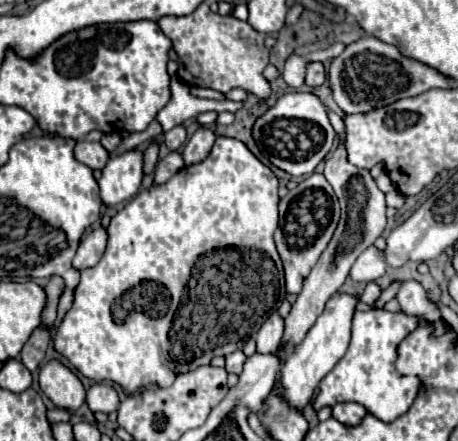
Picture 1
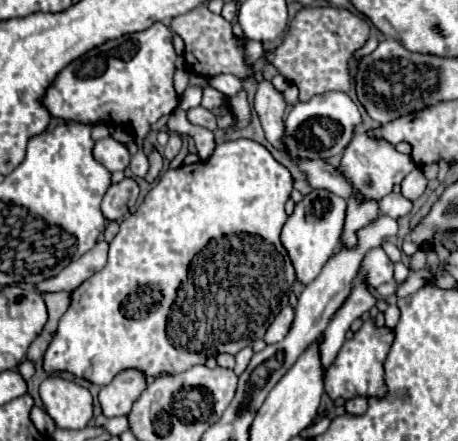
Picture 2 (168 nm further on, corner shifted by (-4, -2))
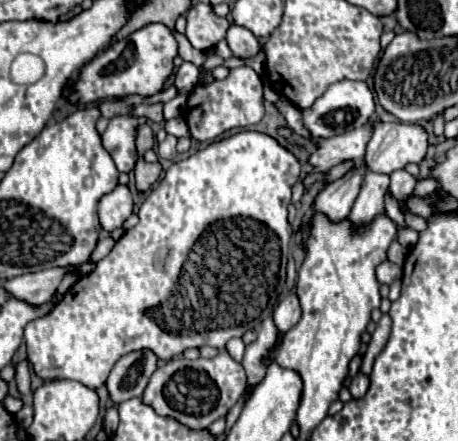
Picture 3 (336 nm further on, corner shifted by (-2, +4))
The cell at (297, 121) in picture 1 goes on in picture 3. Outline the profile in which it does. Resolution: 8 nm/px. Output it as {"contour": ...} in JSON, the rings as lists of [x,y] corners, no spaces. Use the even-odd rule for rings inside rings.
{"contour":[[[338,81],[338,83],[330,85],[326,89],[326,93],[314,101],[312,107],[300,109],[300,115],[302,115],[304,129],[308,129],[312,139],[330,139],[330,137],[336,137],[336,135],[342,135],[356,127],[366,125],[374,113],[374,107],[376,107],[374,93],[370,91],[370,87],[366,83]]]}

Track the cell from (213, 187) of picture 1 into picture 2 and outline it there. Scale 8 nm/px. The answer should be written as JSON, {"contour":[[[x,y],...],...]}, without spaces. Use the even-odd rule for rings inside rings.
{"contour":[[[234,139],[234,141],[220,143],[220,145],[216,145],[210,159],[194,163],[194,165],[180,165],[176,169],[168,169],[162,175],[162,179],[152,187],[152,191],[146,195],[146,199],[138,207],[138,211],[120,223],[120,231],[114,237],[114,241],[110,243],[108,263],[104,265],[104,269],[98,271],[96,275],[92,275],[90,279],[86,279],[76,291],[72,291],[70,309],[60,317],[58,329],[56,329],[56,333],[44,353],[44,365],[42,365],[44,371],[48,371],[48,373],[66,371],[66,373],[82,377],[90,383],[108,385],[120,371],[124,371],[128,367],[140,369],[146,377],[158,377],[160,373],[170,373],[170,375],[182,373],[182,371],[190,369],[192,365],[202,365],[208,357],[212,357],[216,353],[232,353],[234,355],[240,349],[248,347],[254,339],[260,339],[266,333],[270,321],[278,315],[282,301],[284,301],[284,305],[288,303],[290,285],[296,281],[292,261],[280,243],[280,231],[288,219],[284,205],[290,199],[290,193],[292,193],[290,171],[284,165],[280,165],[264,145],[250,141],[250,139]],[[154,287],[160,291],[160,299],[154,299]],[[210,335],[216,335],[216,341],[210,341]]]}

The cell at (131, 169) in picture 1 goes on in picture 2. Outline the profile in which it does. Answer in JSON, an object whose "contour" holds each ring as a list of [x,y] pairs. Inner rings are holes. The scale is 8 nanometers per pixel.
{"contour":[[[124,179],[122,183],[112,185],[106,191],[102,205],[100,205],[104,219],[122,221],[130,213],[130,207],[136,205],[138,193],[140,193],[140,189],[138,189],[138,183],[134,179]]]}

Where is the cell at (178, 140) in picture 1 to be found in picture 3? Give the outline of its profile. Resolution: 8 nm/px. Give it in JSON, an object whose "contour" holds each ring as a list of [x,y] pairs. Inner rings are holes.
{"contour":[[[166,135],[166,139],[158,145],[158,155],[162,159],[174,159],[176,157],[176,137],[174,135]]]}

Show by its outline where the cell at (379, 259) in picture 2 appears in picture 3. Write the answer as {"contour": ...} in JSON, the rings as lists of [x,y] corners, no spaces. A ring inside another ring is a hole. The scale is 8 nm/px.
{"contour":[[[384,261],[384,263],[380,263],[380,265],[376,267],[376,277],[378,277],[378,281],[380,281],[380,283],[386,283],[386,285],[390,285],[390,281],[394,281],[394,277],[400,277],[400,273],[402,273],[402,269],[400,269],[398,265],[390,263],[390,261]]]}

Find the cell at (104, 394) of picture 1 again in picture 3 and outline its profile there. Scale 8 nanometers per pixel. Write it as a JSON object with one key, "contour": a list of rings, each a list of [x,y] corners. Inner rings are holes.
{"contour":[[[134,351],[120,357],[106,381],[110,401],[114,405],[120,405],[128,399],[140,397],[146,389],[150,375],[156,369],[156,363],[158,359],[150,351]]]}

